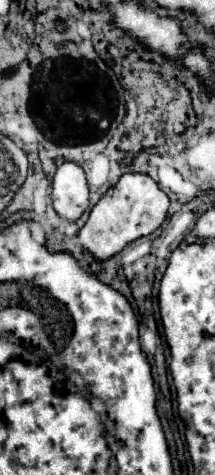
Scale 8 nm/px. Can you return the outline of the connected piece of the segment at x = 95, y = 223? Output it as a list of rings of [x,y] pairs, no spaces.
[[[123,174],[121,180],[113,188],[109,188],[105,196],[97,202],[97,206],[91,210],[89,220],[77,234],[79,244],[81,248],[89,250],[95,256],[95,260],[103,262],[119,254],[129,242],[153,234],[167,218],[167,210],[169,210],[169,198],[151,176]]]

